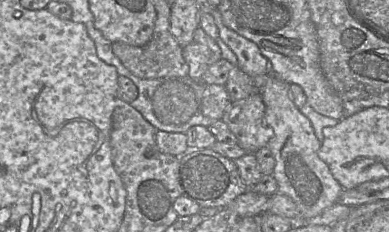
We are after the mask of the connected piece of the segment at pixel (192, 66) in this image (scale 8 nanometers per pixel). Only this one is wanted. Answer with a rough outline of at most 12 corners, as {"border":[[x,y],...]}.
{"border":[[201,26],[182,50],[188,76],[202,82],[222,58],[217,42]]}

